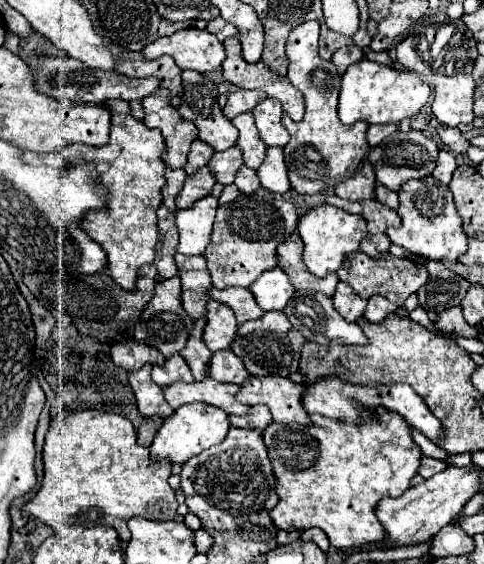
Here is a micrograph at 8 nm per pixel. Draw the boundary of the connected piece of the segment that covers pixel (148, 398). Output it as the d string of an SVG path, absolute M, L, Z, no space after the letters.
M144 365L142 369L130 373L128 381L130 381L130 387L136 395L136 403L138 403L138 411L142 417L162 417L162 419L168 419L174 409L168 405L168 401L164 399L164 391L162 387L158 387L152 379L150 379L150 371L152 371L152 365Z

